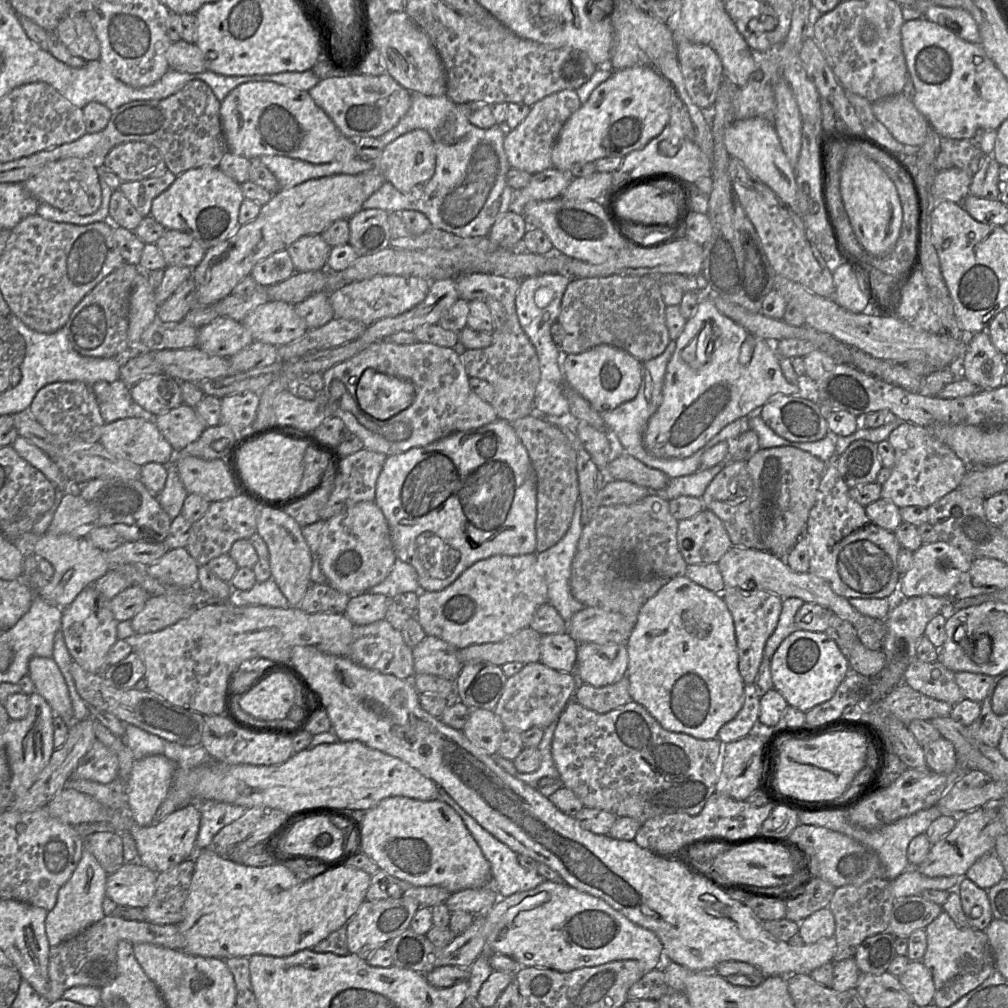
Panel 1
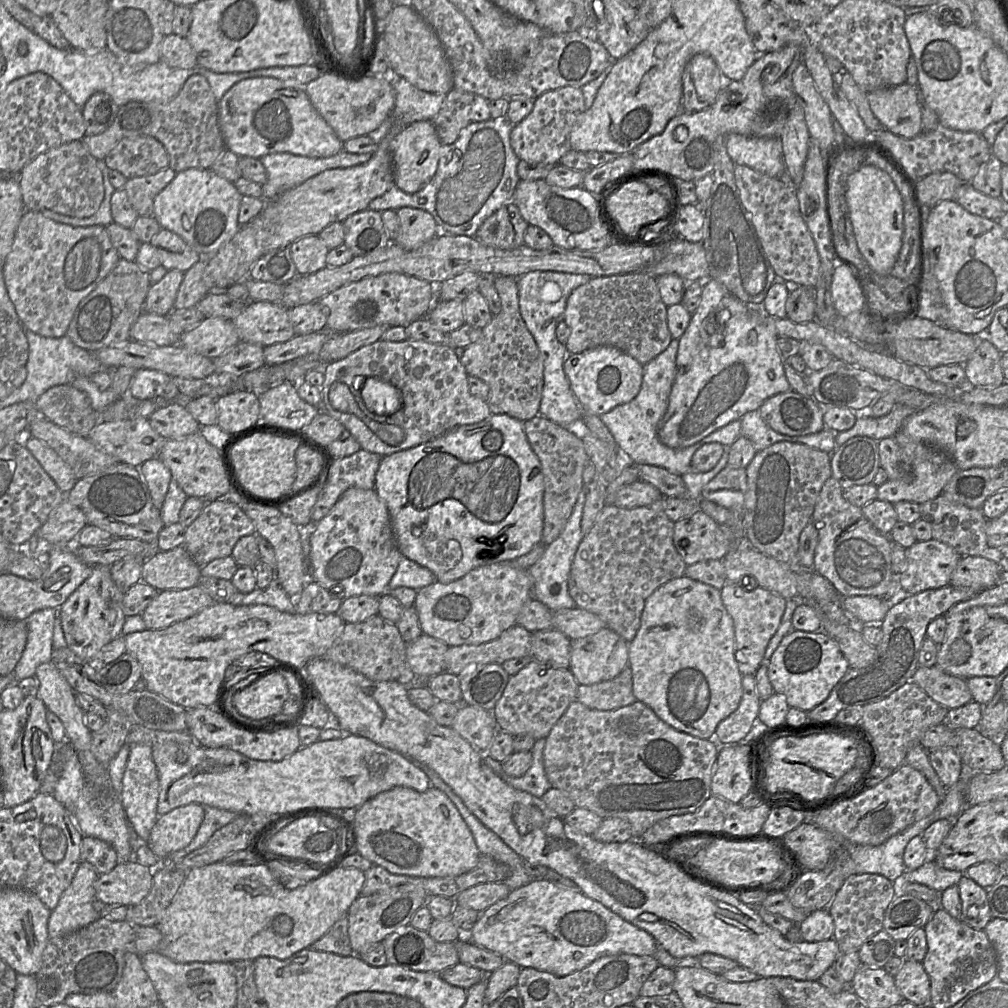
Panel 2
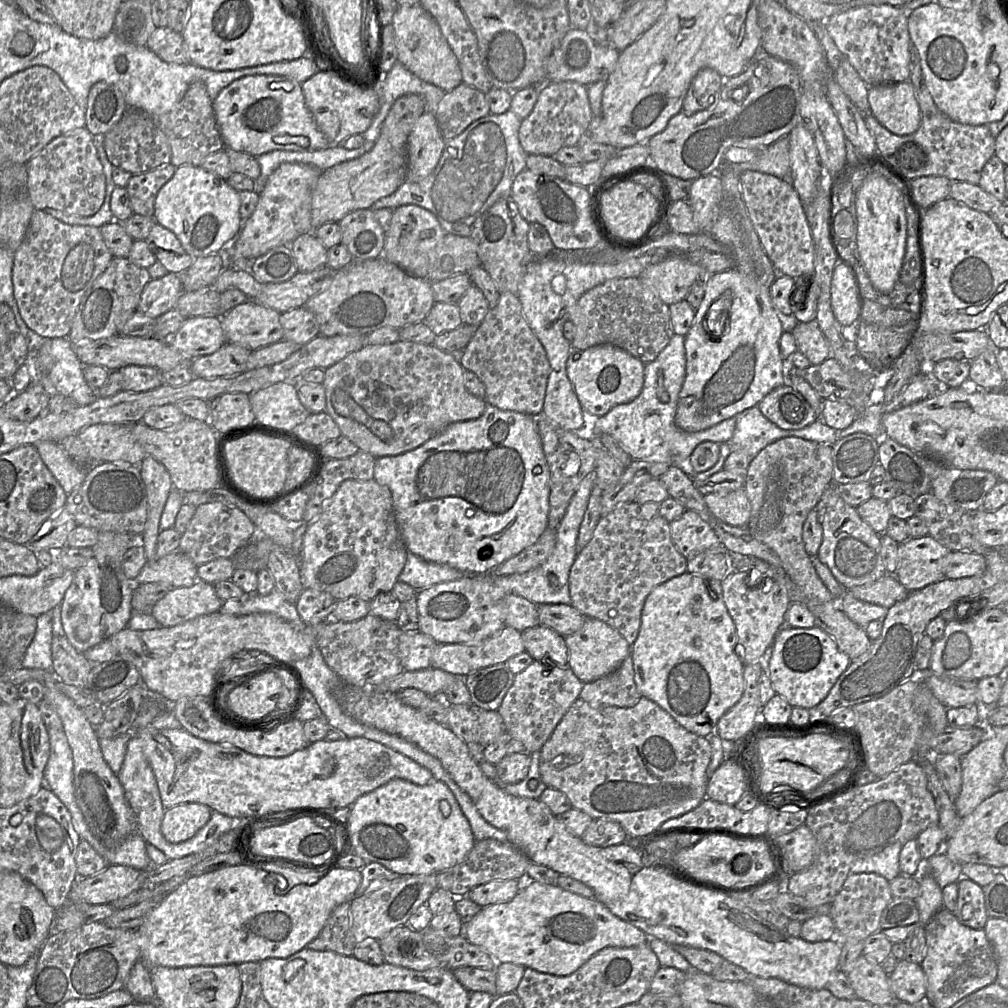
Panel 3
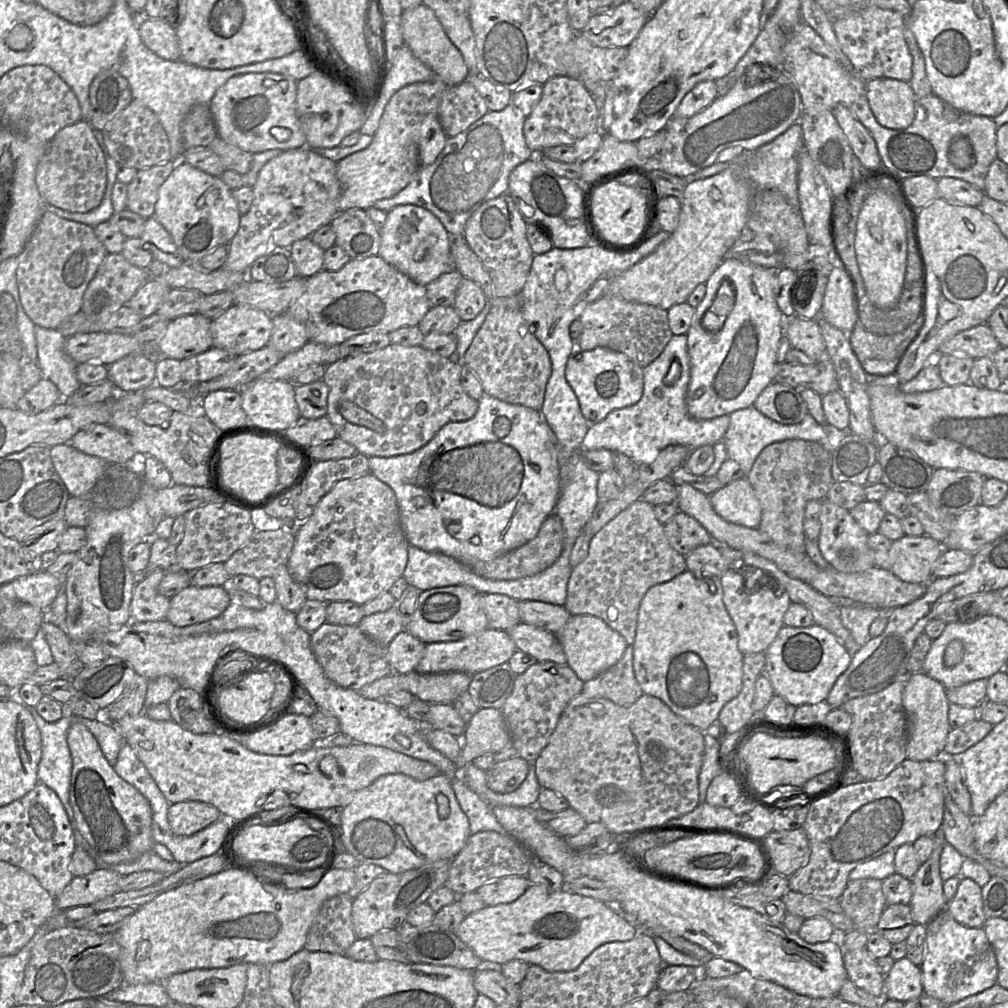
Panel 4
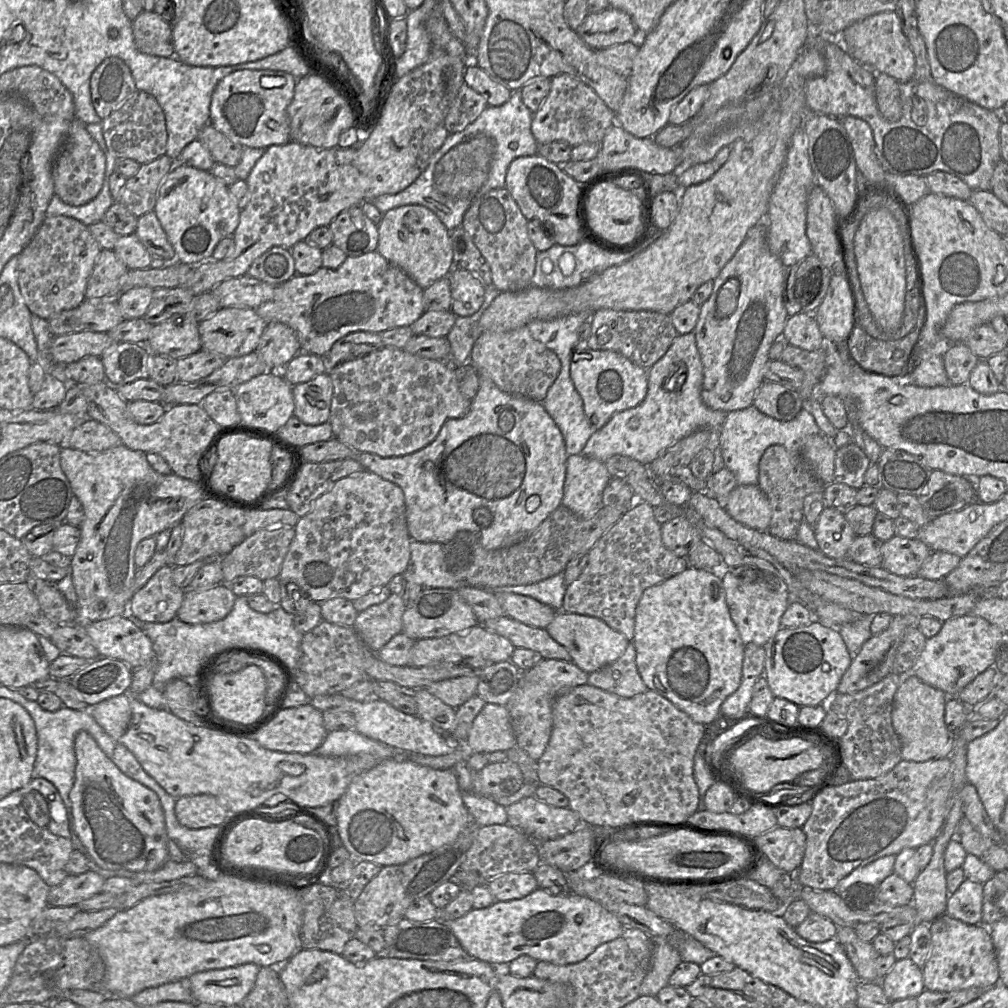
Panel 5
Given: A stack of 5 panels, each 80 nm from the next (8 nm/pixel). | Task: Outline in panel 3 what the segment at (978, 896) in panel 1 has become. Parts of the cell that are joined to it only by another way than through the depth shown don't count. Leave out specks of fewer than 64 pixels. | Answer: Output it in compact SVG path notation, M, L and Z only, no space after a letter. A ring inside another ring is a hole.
M966 877L958 881L957 906L952 912L958 921L972 929L983 929L989 918L983 888Z

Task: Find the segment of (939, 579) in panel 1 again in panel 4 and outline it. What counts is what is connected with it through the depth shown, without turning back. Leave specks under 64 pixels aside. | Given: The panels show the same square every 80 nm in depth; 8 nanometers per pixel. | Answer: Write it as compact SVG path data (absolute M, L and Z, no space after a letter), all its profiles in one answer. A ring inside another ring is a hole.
M904 535L892 542L890 571L905 582L928 583L933 578L933 565L944 550L943 544L927 535Z

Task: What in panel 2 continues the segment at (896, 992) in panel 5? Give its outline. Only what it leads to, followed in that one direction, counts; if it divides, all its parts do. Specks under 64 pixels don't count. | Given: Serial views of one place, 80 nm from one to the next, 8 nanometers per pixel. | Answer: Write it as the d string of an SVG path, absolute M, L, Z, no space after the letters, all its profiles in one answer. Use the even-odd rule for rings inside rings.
M905 960L894 976L894 980L904 1001L919 1007L929 1004L930 979L922 962Z

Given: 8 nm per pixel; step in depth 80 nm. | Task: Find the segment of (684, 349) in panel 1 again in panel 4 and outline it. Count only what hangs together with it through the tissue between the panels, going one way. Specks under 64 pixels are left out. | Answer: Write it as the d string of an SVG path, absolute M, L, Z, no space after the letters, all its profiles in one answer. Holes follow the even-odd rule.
M727 259L705 282L705 296L696 307L687 332L690 380L686 404L692 417L712 419L752 406L763 389L775 381L777 351L786 322L775 300L777 270ZM727 282L735 293L733 309L723 327L710 332L702 326L703 317L713 304L721 285Z

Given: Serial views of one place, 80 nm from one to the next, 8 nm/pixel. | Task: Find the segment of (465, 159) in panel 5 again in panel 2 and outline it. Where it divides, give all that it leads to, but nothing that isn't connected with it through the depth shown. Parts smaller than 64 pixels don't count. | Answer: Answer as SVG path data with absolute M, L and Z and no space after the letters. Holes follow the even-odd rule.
M490 118L482 122L472 122L462 128L457 140L452 144L442 144L437 170L432 179L414 193L406 193L396 185L384 194L373 199L368 209L382 212L412 207L430 213L441 233L474 237L480 225L504 204L513 201L515 188L519 182L517 165L520 159L510 145L510 132L513 125L505 118Z

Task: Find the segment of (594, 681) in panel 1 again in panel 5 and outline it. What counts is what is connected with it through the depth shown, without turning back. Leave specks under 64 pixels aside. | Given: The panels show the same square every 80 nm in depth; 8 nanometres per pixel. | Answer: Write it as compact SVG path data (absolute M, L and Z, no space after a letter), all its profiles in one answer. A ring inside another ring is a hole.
M557 611L546 630L567 649L572 662L588 674L615 662L624 654L630 643L624 634L612 629L599 618L564 611Z

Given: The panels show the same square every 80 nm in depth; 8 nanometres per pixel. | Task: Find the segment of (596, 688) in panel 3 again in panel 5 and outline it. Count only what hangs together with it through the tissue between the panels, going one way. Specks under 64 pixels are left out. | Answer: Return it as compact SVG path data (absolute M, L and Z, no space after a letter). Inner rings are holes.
M633 641L615 662L590 673L587 684L625 698L646 692L648 687L638 672Z

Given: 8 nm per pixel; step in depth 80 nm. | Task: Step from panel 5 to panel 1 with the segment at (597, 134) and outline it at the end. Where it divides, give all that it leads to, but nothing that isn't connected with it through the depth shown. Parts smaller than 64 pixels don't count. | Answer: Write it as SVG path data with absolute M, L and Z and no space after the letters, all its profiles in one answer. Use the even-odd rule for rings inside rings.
M564 89L543 97L535 102L528 115L515 128L507 130L503 147L511 168L526 171L530 174L543 171L552 167L552 148L566 120L582 105L576 90Z

